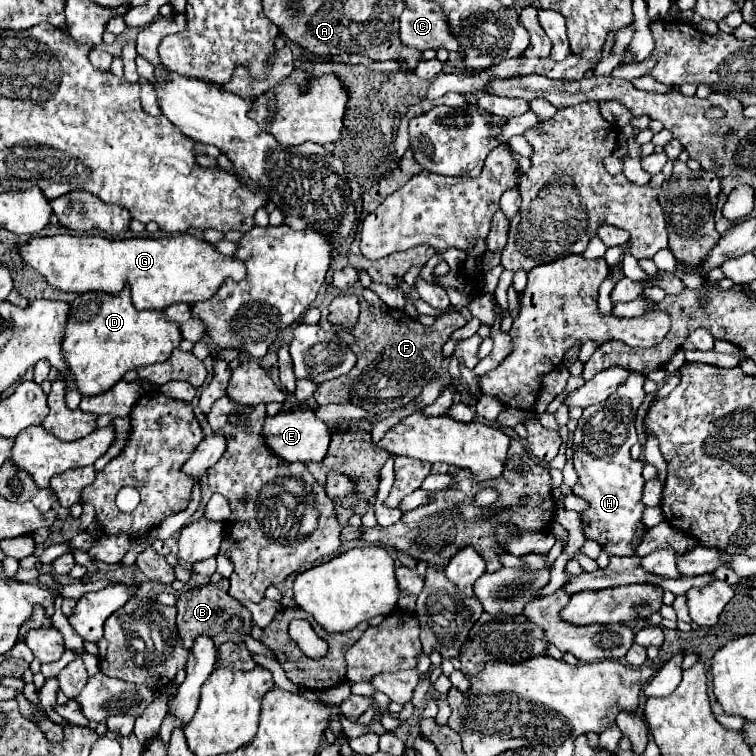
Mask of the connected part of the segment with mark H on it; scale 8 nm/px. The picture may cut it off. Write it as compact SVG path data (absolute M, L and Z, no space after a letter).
M631 373L627 381L621 383L613 395L609 395L609 399L583 409L573 433L573 463L579 475L573 493L589 503L589 511L581 517L583 531L585 537L595 539L609 555L635 555L637 547L633 545L633 539L637 527L643 525L643 461L633 461L629 455L631 445L637 443L635 413L645 399L643 383L643 373Z

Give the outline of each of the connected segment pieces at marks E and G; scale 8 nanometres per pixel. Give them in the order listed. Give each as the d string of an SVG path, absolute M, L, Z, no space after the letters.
M297 407L293 413L283 413L283 415L279 413L275 417L265 417L263 437L267 449L285 463L295 463L295 461L309 463L309 461L321 461L325 457L331 433L329 427L323 421L319 421L311 409Z
M53 235L33 237L27 243L19 243L17 251L21 259L39 271L47 283L67 293L103 291L119 295L129 285L133 305L137 309L169 307L173 303L197 303L209 299L225 277L241 281L245 277L245 265L235 257L217 253L209 243L191 235L159 237L159 239L105 239L105 237L77 237L77 235Z

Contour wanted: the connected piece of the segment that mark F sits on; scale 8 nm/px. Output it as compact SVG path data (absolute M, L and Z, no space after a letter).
M363 303L359 321L349 331L355 337L355 345L351 349L357 355L357 363L347 375L321 383L315 393L315 401L319 405L353 403L371 413L411 403L439 373L443 365L441 347L449 341L449 335L463 325L465 317L461 313L447 313L431 327L425 327L417 319L407 317L405 311L397 311L387 305L373 307Z

